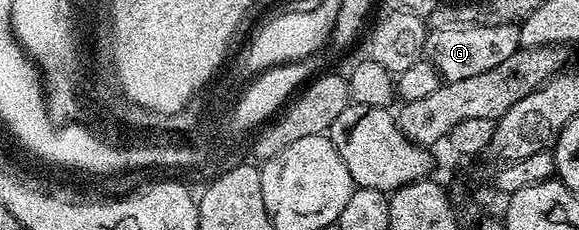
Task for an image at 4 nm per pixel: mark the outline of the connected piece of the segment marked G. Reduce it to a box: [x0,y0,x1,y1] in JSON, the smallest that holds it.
[423,24,521,81]

